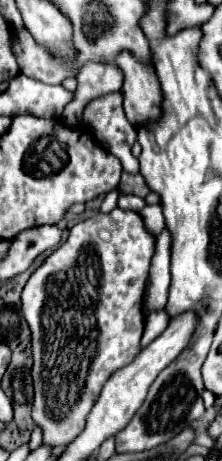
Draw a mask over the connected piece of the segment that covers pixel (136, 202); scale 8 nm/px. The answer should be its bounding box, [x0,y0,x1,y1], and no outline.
[118,192,146,212]

